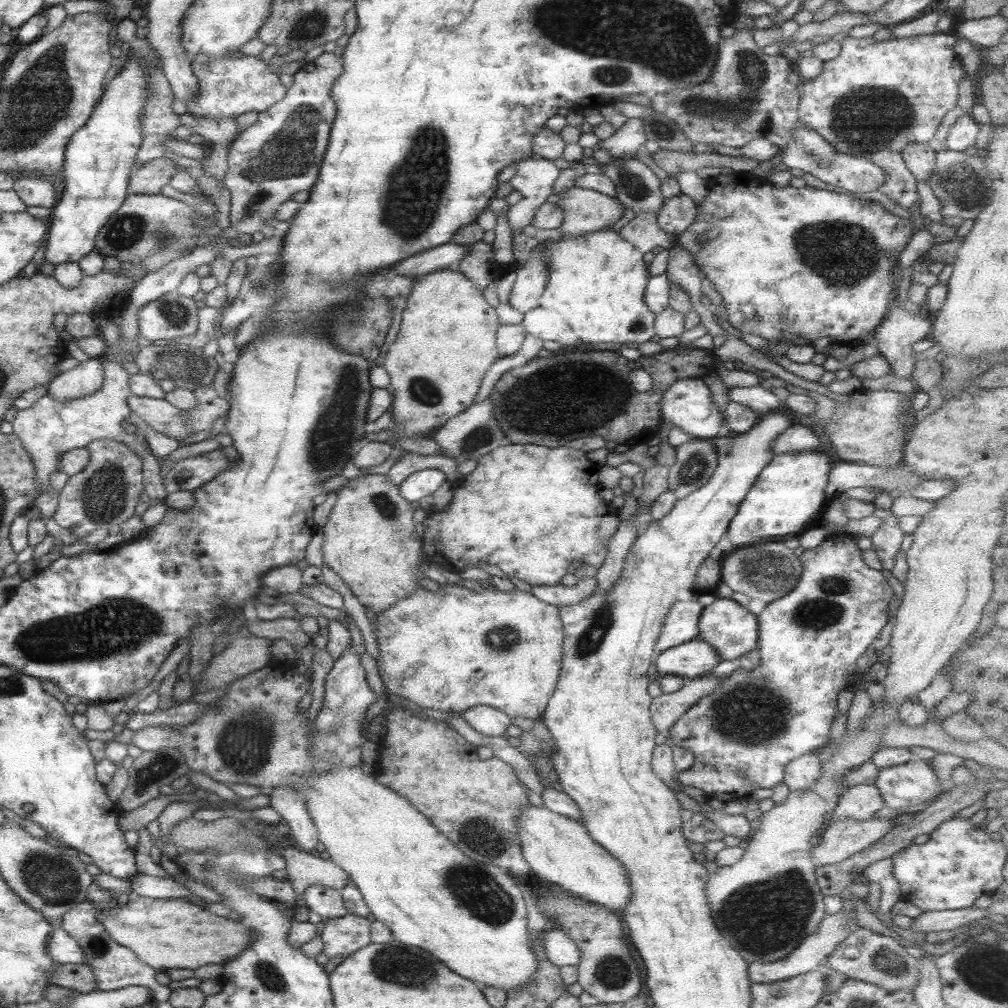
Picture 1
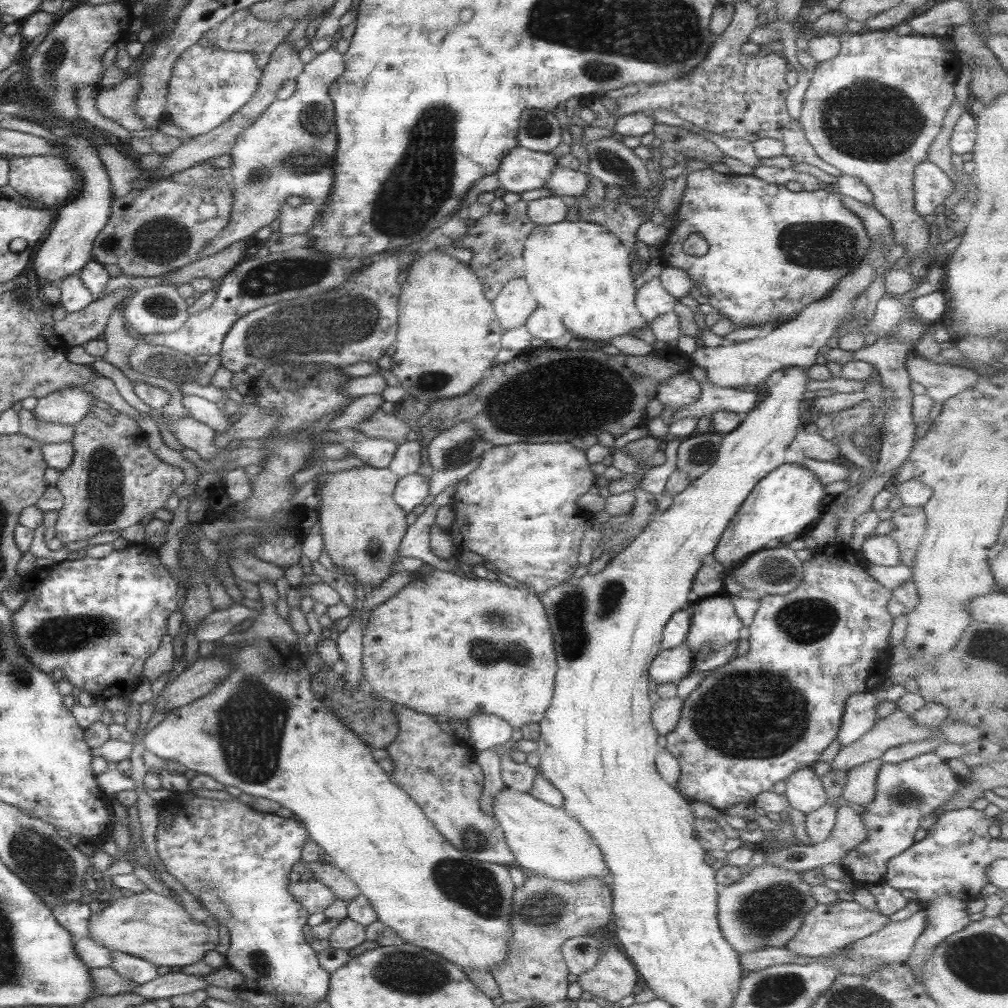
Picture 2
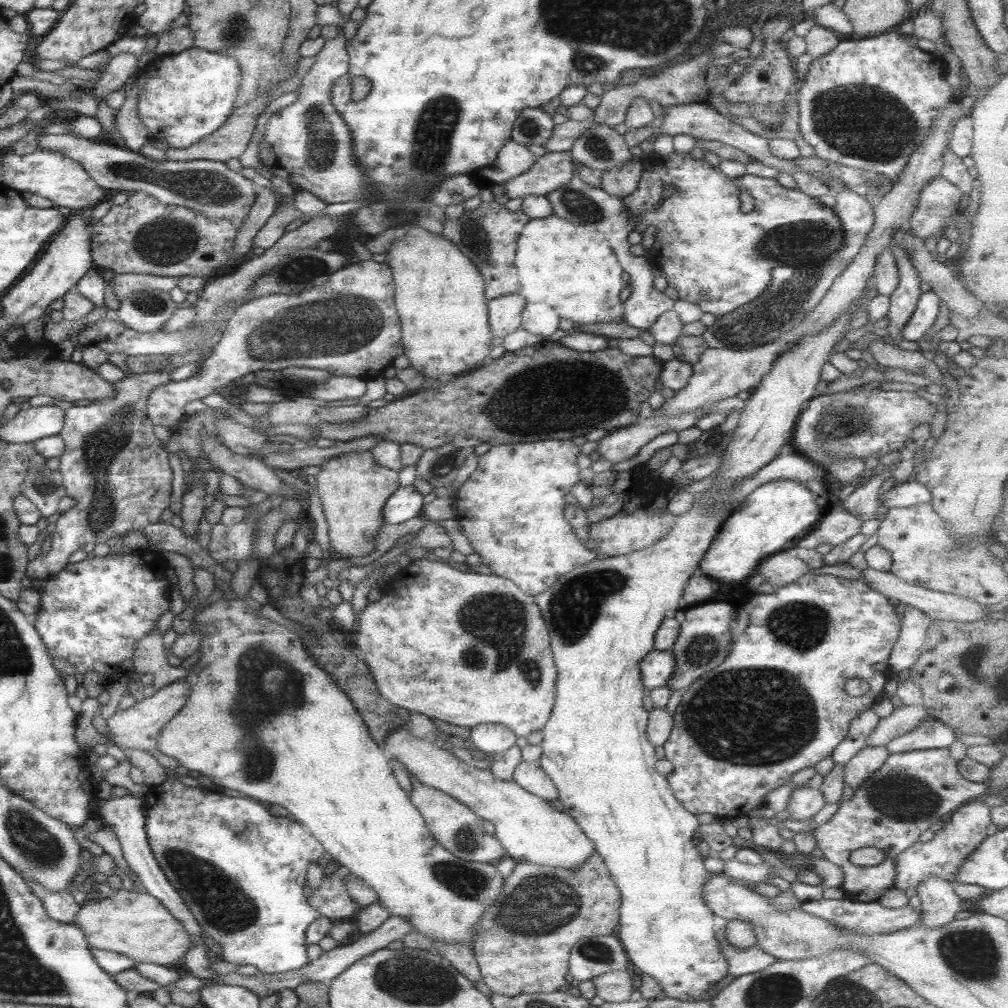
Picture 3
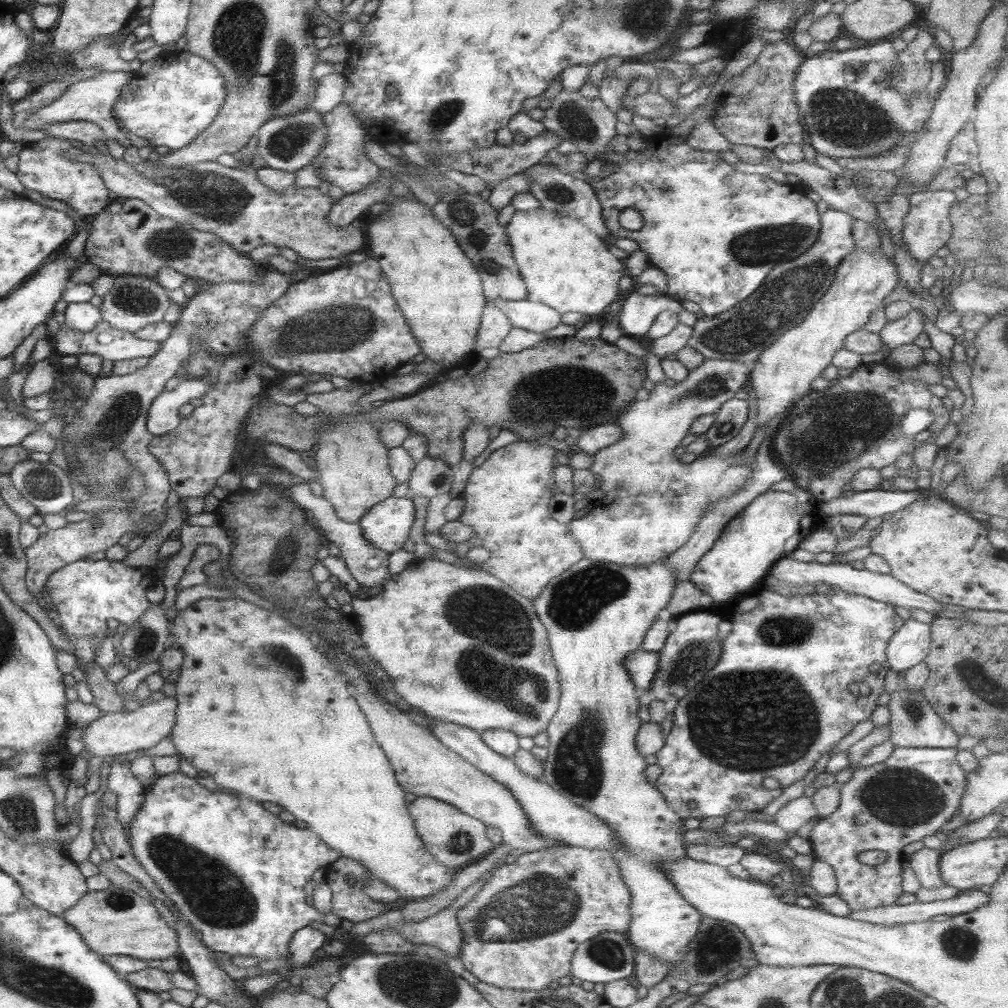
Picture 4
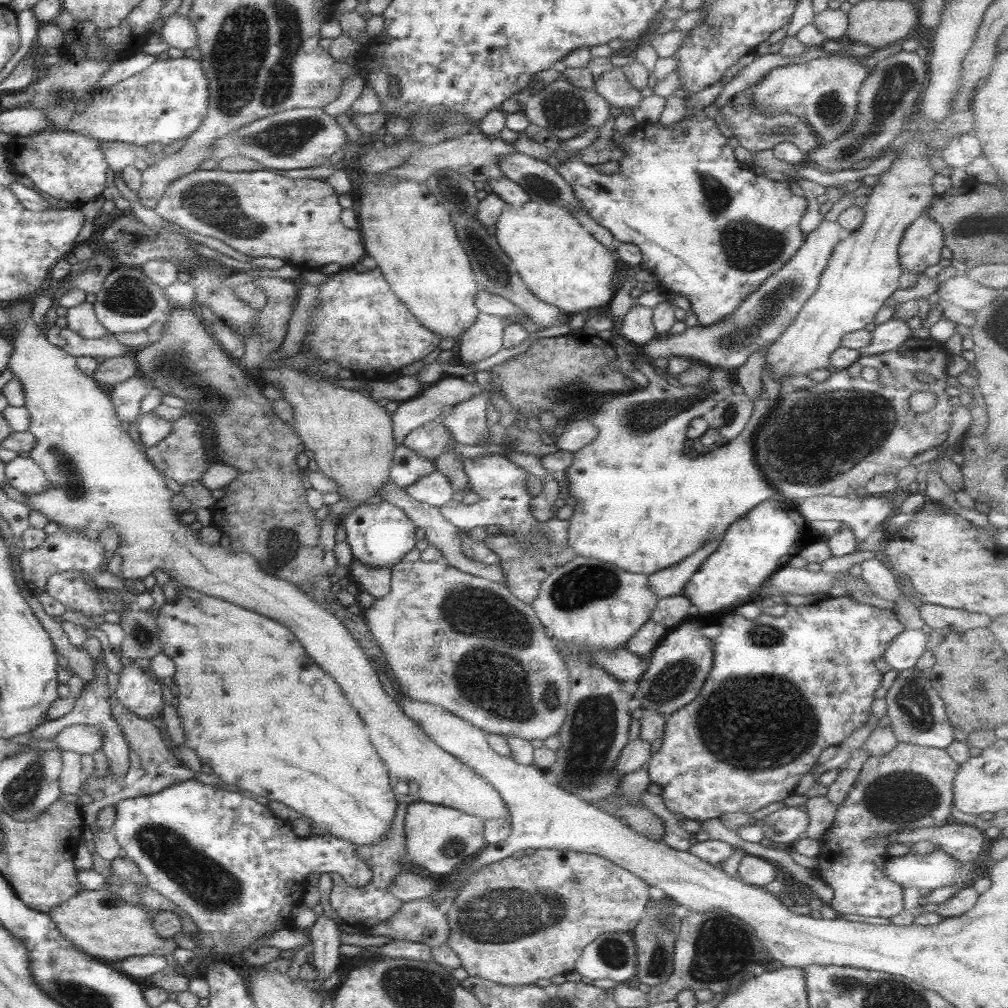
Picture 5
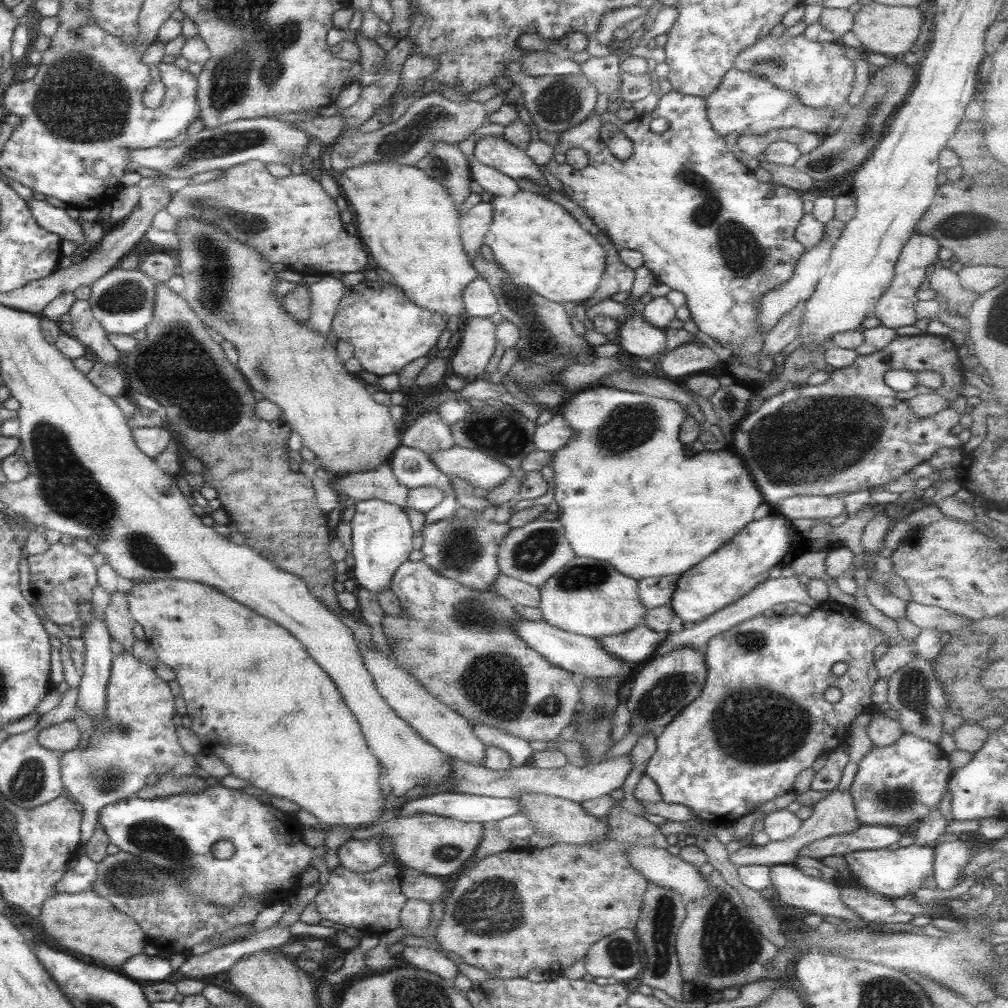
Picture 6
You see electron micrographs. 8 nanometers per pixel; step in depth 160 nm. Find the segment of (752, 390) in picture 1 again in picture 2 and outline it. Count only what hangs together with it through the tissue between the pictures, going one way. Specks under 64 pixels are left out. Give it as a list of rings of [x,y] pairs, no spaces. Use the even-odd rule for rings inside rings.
[[[692,365],[688,373],[694,377],[700,386],[700,395],[695,402],[672,413],[672,422],[678,418],[695,417],[700,419],[705,414],[715,411],[731,411],[738,415],[747,414],[757,404],[757,394],[754,391],[721,388],[708,383],[703,377],[704,370]]]

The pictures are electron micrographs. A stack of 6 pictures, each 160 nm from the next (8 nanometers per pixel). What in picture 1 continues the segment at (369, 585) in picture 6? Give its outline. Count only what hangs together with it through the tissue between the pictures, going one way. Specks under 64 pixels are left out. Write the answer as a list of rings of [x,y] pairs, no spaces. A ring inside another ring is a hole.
[[[426,468],[412,472],[397,488],[399,494],[407,502],[415,502],[422,496],[431,493],[443,482],[447,481],[445,474],[437,469]]]

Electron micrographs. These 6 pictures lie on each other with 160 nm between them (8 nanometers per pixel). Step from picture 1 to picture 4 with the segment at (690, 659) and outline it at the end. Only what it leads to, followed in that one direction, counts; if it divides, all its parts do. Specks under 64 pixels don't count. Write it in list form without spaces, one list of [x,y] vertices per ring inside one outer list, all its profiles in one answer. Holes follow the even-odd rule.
[[[635,651],[625,657],[622,666],[636,690],[647,691],[655,677],[658,658],[654,653]]]

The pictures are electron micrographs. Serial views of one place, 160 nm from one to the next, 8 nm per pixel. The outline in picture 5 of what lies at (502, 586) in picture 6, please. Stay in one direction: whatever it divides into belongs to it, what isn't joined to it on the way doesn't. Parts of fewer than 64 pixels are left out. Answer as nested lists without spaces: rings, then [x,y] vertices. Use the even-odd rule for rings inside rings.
[[[386,482],[381,488],[378,488],[378,494],[384,501],[395,505],[400,508],[409,520],[417,527],[421,528],[424,532],[424,539],[427,540],[427,544],[431,544],[433,548],[437,548],[442,554],[442,559],[453,568],[460,570],[461,572],[472,574],[487,580],[503,583],[503,573],[498,567],[498,563],[495,564],[483,564],[467,557],[464,557],[460,552],[461,539],[460,532],[452,524],[449,524],[440,513],[440,509],[437,507],[429,506],[428,504],[413,500],[403,488],[395,486],[391,482]]]

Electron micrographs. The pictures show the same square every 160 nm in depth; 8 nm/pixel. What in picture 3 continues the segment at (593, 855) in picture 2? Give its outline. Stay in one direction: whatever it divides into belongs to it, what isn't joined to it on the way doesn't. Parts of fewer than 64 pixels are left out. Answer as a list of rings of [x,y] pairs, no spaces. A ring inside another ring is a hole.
[[[405,726],[392,728],[381,747],[387,758],[394,758],[404,766],[409,777],[413,776],[423,786],[448,794],[458,803],[471,809],[480,819],[493,824],[494,831],[492,835],[503,847],[506,856],[515,862],[530,862],[537,866],[547,866],[549,868],[577,868],[594,853],[591,841],[581,832],[575,820],[567,813],[562,813],[548,805],[547,801],[533,796],[530,792],[525,792],[525,789],[521,789],[513,781],[496,780],[495,777],[491,776],[489,770],[477,770],[461,762],[445,748],[439,748],[437,744],[431,744],[430,741],[419,740]]]

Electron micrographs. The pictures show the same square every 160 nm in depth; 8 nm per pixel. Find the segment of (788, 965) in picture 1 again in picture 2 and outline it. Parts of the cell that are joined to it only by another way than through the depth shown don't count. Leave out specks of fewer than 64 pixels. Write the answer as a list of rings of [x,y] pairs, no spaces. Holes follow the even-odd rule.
[[[840,901],[833,904],[816,905],[803,917],[803,923],[797,934],[784,944],[784,947],[796,956],[807,957],[810,960],[819,956],[828,956],[832,952],[840,950],[843,946],[852,944],[856,940],[873,934],[876,930],[889,922],[888,916],[879,911],[865,910],[855,901]]]

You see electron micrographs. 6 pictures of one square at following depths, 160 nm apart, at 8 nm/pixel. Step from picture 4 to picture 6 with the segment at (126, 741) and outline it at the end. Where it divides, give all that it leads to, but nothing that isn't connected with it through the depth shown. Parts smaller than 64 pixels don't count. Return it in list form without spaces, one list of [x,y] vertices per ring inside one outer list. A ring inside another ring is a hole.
[[[66,720],[40,728],[36,739],[43,748],[63,753],[79,747],[81,733],[74,721]]]

